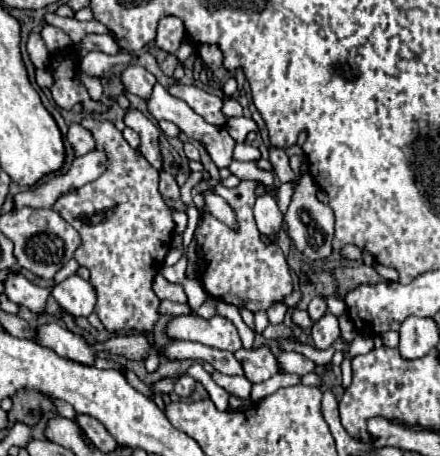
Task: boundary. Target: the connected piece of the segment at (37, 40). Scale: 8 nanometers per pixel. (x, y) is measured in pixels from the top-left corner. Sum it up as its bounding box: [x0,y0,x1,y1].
[26,33,50,69]

